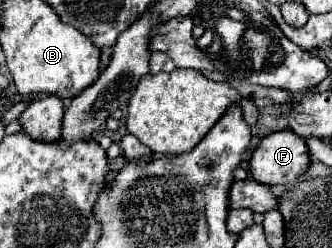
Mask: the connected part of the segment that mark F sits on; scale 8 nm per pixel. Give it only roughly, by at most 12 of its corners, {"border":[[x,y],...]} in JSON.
{"border":[[292,130],[268,134],[250,158],[260,184],[294,184],[312,160]]}

